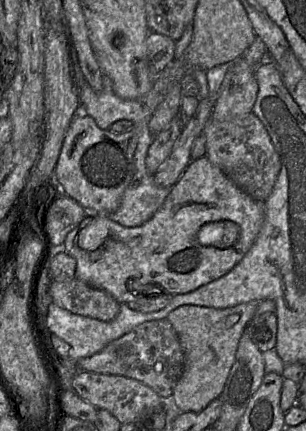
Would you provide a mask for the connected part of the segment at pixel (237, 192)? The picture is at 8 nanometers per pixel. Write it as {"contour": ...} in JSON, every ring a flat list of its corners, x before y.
{"contour":[[203,156,201,158,191,160,184,173,171,188,162,206,156,211,152,218,144,224,136,227,126,227,111,220,107,216,107,214,98,214,97,216,85,216,80,224,67,234,63,245,66,249,66,253,76,260,76,270,74,278,94,288,109,293,119,303,127,303,132,301,136,295,144,295,137,294,137,292,145,290,144,286,158,285,172,295,185,294,188,292,192,292,200,286,208,284,224,276,233,267,235,267,250,250,258,234,261,231,264,218,264,202,252,198,250,195,240,189,219,167,214,165,207,158,207,156]]}

